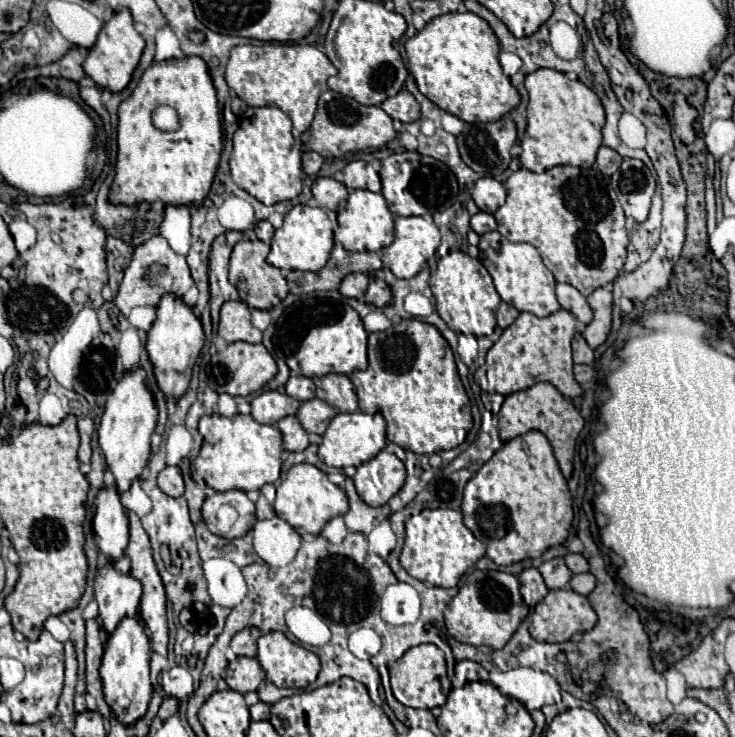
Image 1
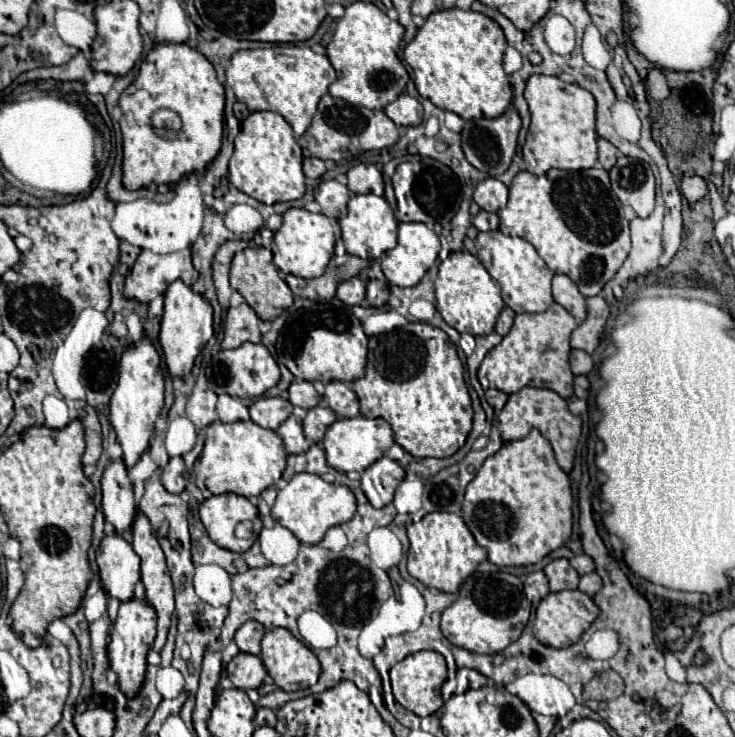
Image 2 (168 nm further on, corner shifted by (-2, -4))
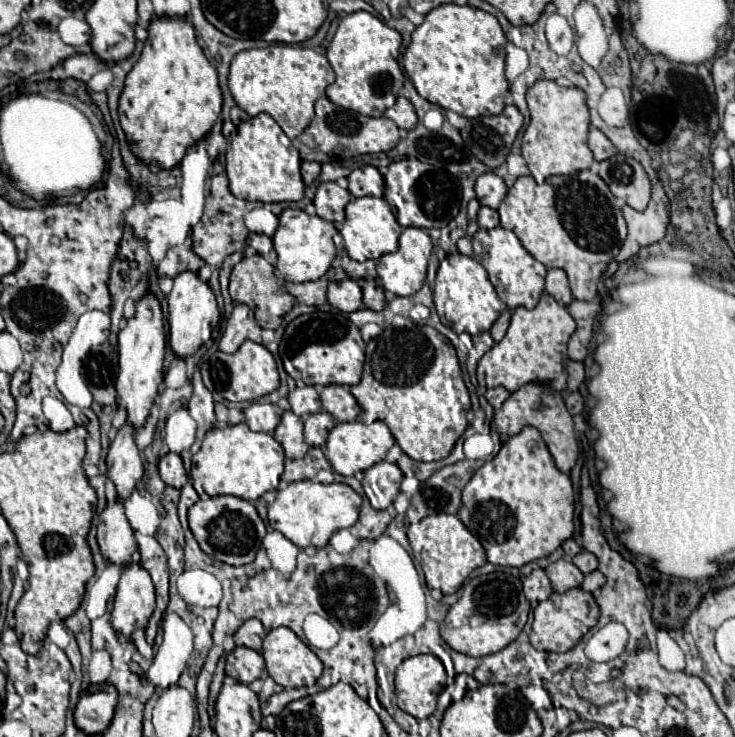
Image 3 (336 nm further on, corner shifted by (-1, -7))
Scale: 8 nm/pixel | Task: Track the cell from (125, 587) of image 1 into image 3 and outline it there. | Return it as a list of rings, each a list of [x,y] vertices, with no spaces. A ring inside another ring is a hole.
[[[115,499],[113,503],[109,503],[99,515],[97,541],[107,561],[113,561],[117,565],[131,561],[135,537],[125,515],[123,499]]]

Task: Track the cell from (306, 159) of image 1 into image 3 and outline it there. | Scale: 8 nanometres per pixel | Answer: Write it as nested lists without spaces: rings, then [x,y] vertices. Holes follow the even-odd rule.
[[[303,161],[301,163],[301,175],[303,175],[303,181],[305,185],[311,185],[321,173],[321,165],[315,163],[315,161]]]

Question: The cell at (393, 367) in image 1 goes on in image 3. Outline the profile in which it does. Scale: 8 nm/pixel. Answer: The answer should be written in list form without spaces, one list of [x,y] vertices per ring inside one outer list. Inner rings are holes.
[[[413,325],[411,329],[385,329],[379,337],[369,341],[361,379],[351,387],[351,393],[363,409],[361,421],[383,421],[397,445],[415,461],[437,461],[447,457],[469,425],[467,413],[471,409],[471,401],[463,383],[455,347],[449,343],[449,339],[445,339],[445,335],[429,325]]]

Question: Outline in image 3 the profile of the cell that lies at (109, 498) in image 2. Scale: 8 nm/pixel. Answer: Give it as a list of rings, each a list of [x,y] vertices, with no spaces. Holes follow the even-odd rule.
[[[125,423],[123,427],[119,427],[117,437],[113,439],[107,455],[107,467],[107,475],[117,487],[117,497],[127,499],[143,477],[143,459],[135,443],[133,425]]]

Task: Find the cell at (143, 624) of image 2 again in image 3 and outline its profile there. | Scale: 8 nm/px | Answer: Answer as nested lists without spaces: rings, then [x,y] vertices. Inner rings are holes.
[[[139,563],[123,565],[111,613],[113,627],[125,637],[139,627],[147,627],[149,615],[153,613],[153,603],[155,589],[149,573]]]

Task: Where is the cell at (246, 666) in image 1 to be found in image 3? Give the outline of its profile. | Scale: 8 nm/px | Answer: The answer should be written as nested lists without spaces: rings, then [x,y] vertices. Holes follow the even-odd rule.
[[[235,647],[227,655],[225,671],[229,677],[233,677],[239,683],[251,683],[263,675],[265,659],[261,657],[261,653],[249,647]]]

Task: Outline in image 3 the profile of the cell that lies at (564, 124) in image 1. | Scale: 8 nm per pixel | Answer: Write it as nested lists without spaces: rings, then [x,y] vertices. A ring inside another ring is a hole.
[[[537,81],[527,91],[527,105],[531,111],[531,123],[523,133],[523,157],[537,183],[545,183],[551,175],[573,175],[589,169],[593,163],[593,153],[587,147],[589,133],[589,109],[585,105],[585,93],[577,87],[561,87],[555,81]]]

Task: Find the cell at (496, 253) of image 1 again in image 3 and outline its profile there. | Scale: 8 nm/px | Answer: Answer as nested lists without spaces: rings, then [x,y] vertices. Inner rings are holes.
[[[503,227],[479,229],[473,235],[473,257],[487,269],[489,281],[493,283],[499,299],[507,303],[509,309],[515,307],[533,309],[537,305],[545,289],[547,269],[525,251],[525,247],[521,245],[521,241],[511,229],[503,229]]]

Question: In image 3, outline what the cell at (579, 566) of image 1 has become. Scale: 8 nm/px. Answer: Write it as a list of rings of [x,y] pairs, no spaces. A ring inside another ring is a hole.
[[[585,549],[573,557],[573,563],[575,563],[575,565],[577,565],[585,575],[597,569],[597,557],[595,557],[593,553],[585,551]]]

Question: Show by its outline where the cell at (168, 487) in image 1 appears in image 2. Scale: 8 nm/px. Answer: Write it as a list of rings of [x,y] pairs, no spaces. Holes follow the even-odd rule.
[[[172,458],[162,470],[162,486],[172,494],[182,494],[188,484],[188,470],[182,458]]]

